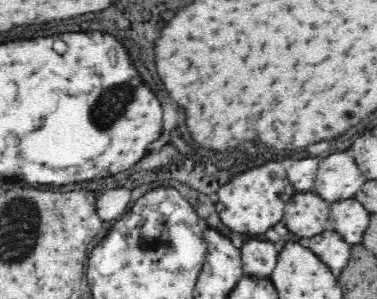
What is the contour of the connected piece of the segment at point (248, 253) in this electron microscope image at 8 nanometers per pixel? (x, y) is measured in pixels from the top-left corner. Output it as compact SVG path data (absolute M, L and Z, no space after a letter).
M249 239L244 241L239 249L242 251L242 267L246 275L254 277L270 275L278 259L278 251L270 241Z

